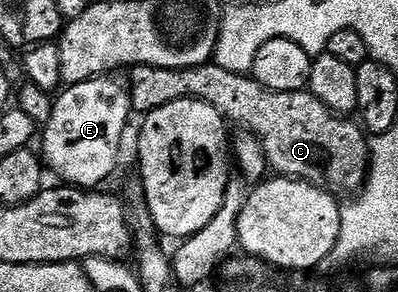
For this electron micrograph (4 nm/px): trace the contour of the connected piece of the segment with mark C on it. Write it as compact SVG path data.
M207 64L204 66L193 66L192 68L152 68L151 66L131 66L129 67L128 74L130 74L130 86L128 82L128 93L130 96L130 105L133 113L138 116L145 116L151 114L156 108L164 108L164 104L168 104L172 100L184 100L185 98L195 98L196 100L204 100L208 104L212 104L212 108L216 108L222 117L226 119L227 123L233 124L234 122L243 131L249 132L254 135L262 144L262 152L266 157L267 167L275 175L284 178L298 178L302 182L310 182L313 186L323 187L331 192L339 192L338 190L354 190L359 189L360 183L363 183L368 173L368 138L364 133L363 127L357 121L351 120L349 117L341 114L333 114L331 110L324 104L320 104L320 100L316 100L316 96L312 96L309 89L297 90L296 92L272 92L268 88L264 88L264 84L260 84L252 76L245 74L237 74L231 70L220 68L216 64Z

